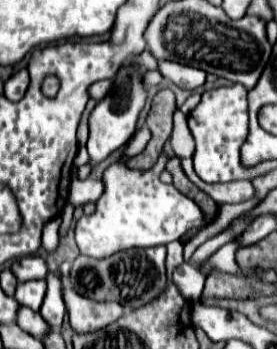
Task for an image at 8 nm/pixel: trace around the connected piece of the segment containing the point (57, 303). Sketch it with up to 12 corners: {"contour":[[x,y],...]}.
{"contour":[[56,271],[46,277],[40,315],[52,331],[60,331],[66,305]]}

